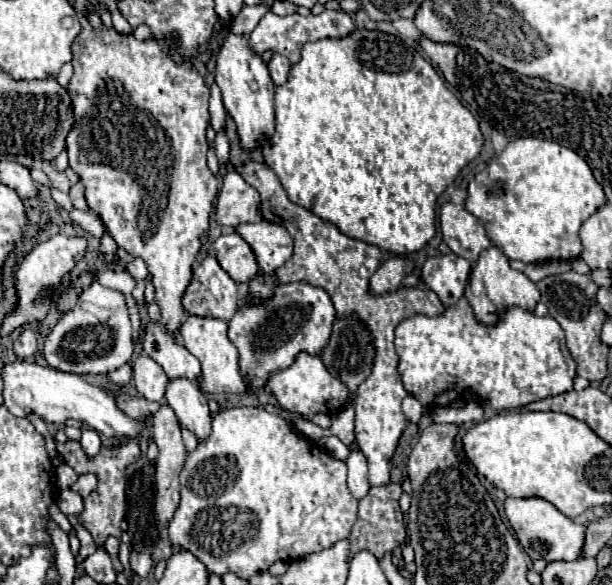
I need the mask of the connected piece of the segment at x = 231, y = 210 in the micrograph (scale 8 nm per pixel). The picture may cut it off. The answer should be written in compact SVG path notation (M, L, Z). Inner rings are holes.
M233 168L223 176L223 188L217 196L215 222L219 226L235 228L245 222L261 222L259 192L249 186Z

